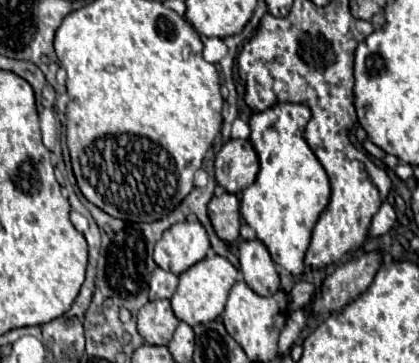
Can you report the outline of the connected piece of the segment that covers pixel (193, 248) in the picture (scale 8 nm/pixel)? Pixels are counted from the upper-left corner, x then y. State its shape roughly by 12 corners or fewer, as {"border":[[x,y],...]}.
{"border":[[181,221],[155,245],[155,263],[175,275],[201,261],[209,237]]}

